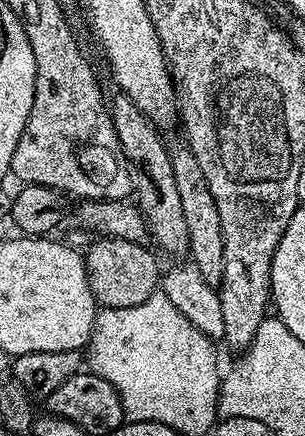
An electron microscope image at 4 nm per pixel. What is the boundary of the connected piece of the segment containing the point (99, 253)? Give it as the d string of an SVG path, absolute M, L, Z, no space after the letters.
M104 236L95 240L86 246L85 260L89 287L102 308L137 307L137 303L145 303L157 292L161 285L159 261L146 249L146 244Z

